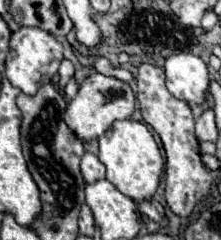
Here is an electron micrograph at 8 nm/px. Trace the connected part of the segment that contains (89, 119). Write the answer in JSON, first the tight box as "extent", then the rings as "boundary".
{"extent":[64,73,134,143],"boundary":[[[92,73],[78,89],[78,95],[68,103],[64,121],[68,123],[70,131],[82,141],[88,143],[96,137],[100,137],[104,131],[108,131],[112,127],[114,121],[122,121],[122,119],[130,119],[134,111],[134,93],[130,89],[128,83],[118,81],[114,77],[106,77],[100,73]]]}

